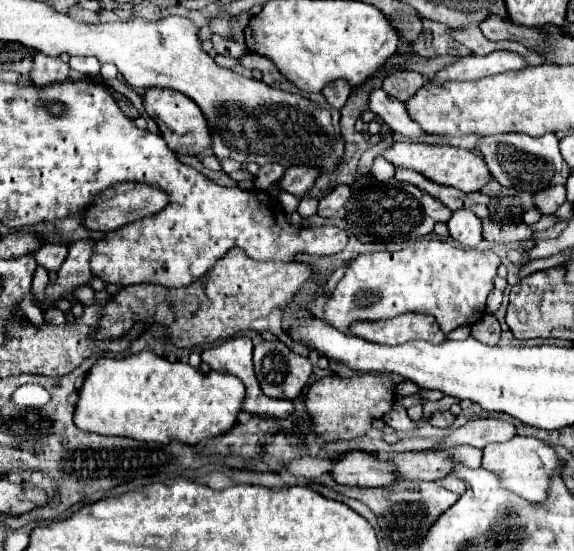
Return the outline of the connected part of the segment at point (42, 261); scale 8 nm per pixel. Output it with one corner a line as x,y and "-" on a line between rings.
45,243
41,245
35,253
37,265
43,265
47,271
51,269
59,269
67,257
67,245
59,245
59,243

